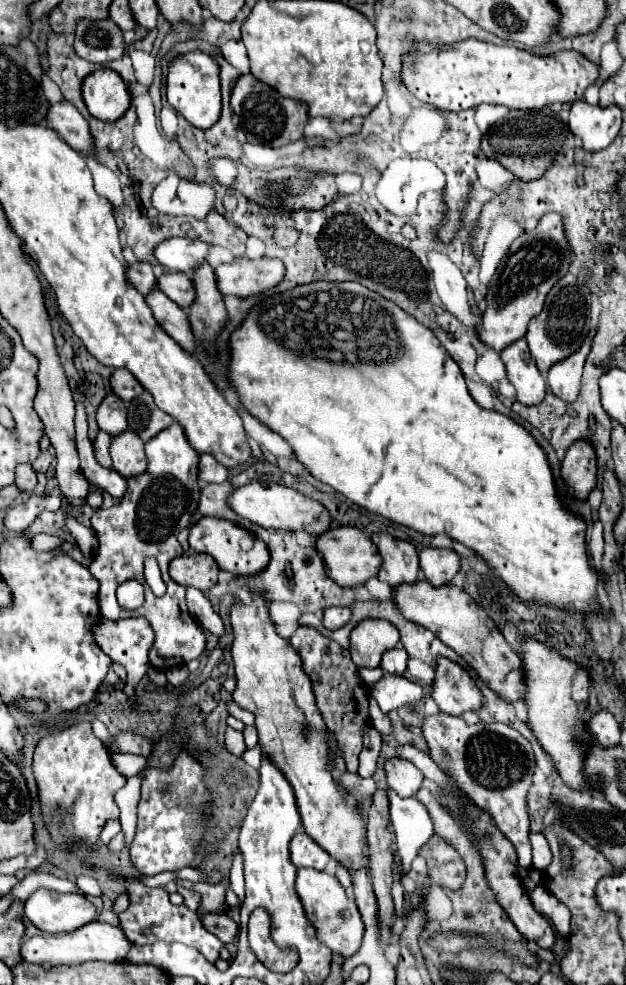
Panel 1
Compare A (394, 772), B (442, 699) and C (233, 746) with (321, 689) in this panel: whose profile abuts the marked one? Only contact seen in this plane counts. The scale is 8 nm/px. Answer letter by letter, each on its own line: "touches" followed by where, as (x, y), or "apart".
A: apart
B: apart
C: apart

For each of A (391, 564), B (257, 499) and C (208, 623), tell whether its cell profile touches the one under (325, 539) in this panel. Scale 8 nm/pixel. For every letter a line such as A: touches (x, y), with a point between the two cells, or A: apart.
A: touches (378, 552)
B: touches (325, 530)
C: apart

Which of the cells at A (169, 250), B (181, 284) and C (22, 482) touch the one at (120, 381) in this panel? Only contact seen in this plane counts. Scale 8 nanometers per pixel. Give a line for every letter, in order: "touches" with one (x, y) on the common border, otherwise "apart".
A: apart
B: apart
C: apart

